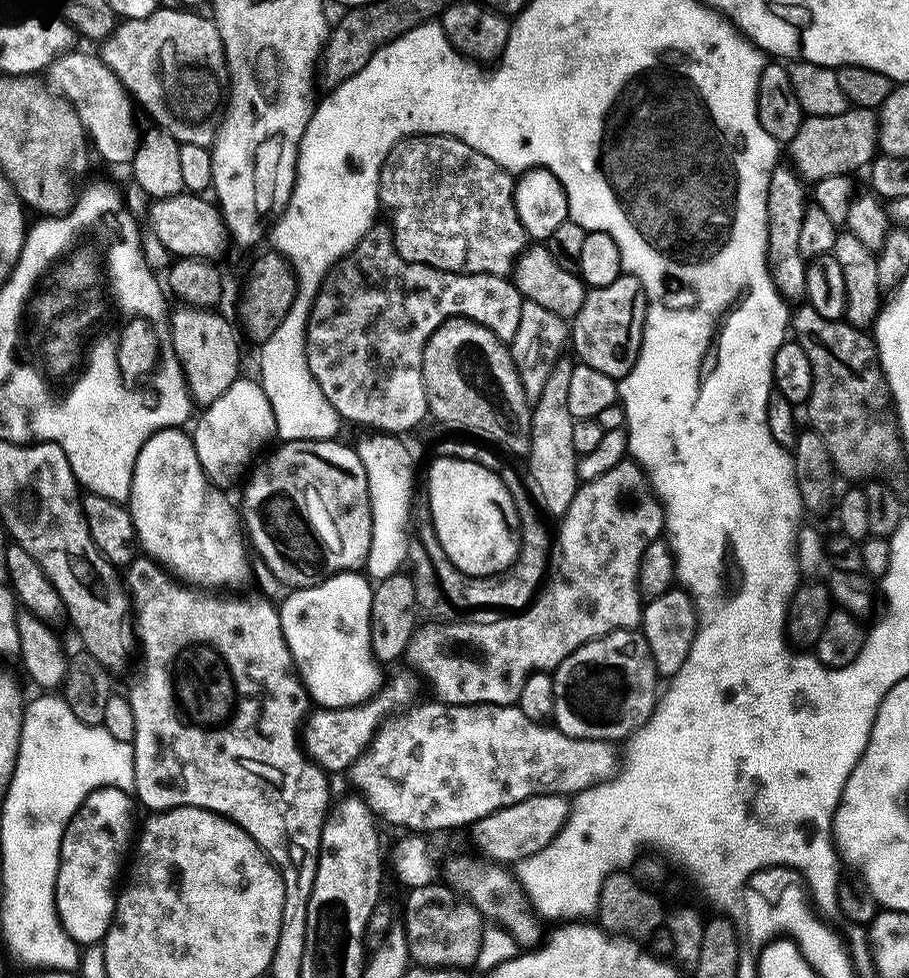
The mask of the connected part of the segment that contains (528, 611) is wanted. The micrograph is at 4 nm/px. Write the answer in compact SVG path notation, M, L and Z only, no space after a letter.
M625 462L606 470L593 480L583 481L577 487L574 494L574 502L566 510L566 514L559 521L560 536L558 532L558 552L564 557L560 560L560 580L556 580L552 585L549 583L532 601L531 605L515 614L504 614L501 620L450 620L451 618L432 618L429 624L421 623L412 633L409 639L406 660L416 667L416 672L432 687L432 692L437 701L445 704L506 704L515 705L522 694L522 686L532 676L533 672L548 672L556 669L560 663L574 650L578 650L580 645L597 640L599 636L604 636L608 632L617 632L620 628L635 629L642 620L642 597L639 589L636 587L636 578L640 569L640 559L646 550L646 546L652 543L664 532L664 509L655 495L649 491L649 484L640 471L638 464L634 462Z

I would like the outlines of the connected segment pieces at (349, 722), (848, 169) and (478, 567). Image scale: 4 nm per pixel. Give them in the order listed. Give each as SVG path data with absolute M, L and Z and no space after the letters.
M392 680L383 685L382 695L377 694L364 704L356 704L352 708L317 707L309 711L302 724L302 751L305 757L323 768L325 773L343 773L364 752L383 720L401 706L407 705L413 699L411 696L412 688L406 681Z
M849 107L842 114L805 118L786 152L796 175L805 182L815 182L834 174L847 176L856 174L859 168L867 169L878 152L877 138L878 118L873 109Z
M455 458L436 460L428 468L426 506L432 515L434 530L438 534L438 542L442 542L446 558L450 558L454 567L467 576L498 576L501 572L507 572L520 554L520 516L516 512L511 487L495 472L495 467Z

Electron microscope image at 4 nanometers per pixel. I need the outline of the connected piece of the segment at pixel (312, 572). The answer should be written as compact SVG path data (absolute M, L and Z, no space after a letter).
M338 441L281 443L277 452L251 469L244 501L238 504L254 552L256 547L271 576L292 590L320 584L340 572L360 572L368 562L372 507L364 461L361 453Z

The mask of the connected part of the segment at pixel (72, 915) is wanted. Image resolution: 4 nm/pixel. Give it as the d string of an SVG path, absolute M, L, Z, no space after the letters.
M95 788L86 799L80 803L79 810L74 813L71 820L68 821L66 830L62 834L62 842L60 843L60 865L58 866L58 874L56 875L56 913L60 916L60 925L66 930L66 934L70 934L70 938L76 941L77 945L99 945L103 941L104 935L107 934L108 928L112 925L112 915L116 913L116 897L118 895L118 883L116 879L121 879L122 868L120 872L120 863L125 860L130 852L130 841L134 836L134 824L132 828L132 804L134 800L129 793L122 788Z

